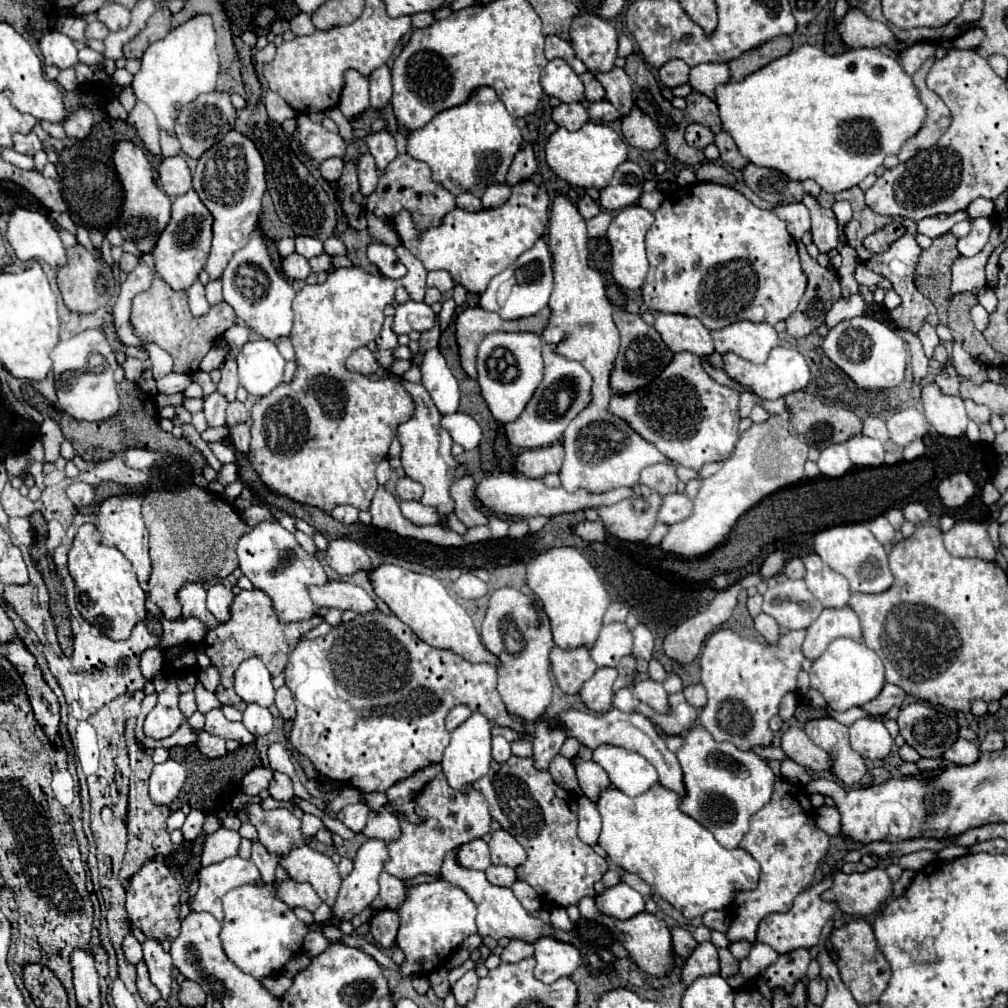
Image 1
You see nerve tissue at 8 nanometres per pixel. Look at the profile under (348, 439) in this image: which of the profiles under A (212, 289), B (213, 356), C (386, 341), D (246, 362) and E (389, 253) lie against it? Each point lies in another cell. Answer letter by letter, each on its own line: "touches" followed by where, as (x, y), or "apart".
A: apart
B: apart
C: touches (380, 328)
D: touches (270, 391)
E: touches (388, 276)

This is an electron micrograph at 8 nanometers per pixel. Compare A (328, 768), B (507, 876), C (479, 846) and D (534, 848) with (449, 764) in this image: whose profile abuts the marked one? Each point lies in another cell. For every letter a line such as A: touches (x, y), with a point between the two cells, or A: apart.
A: touches (484, 716)
B: apart
C: apart
D: touches (484, 775)

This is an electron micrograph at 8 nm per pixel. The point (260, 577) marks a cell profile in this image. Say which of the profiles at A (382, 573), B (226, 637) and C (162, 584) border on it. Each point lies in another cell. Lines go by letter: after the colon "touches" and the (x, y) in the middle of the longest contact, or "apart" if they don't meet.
A: apart
B: touches (276, 609)
C: touches (237, 544)

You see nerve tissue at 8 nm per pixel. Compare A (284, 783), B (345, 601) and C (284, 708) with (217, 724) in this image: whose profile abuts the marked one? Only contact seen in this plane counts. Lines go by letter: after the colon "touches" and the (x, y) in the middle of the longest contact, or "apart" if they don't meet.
A: apart
B: apart
C: apart

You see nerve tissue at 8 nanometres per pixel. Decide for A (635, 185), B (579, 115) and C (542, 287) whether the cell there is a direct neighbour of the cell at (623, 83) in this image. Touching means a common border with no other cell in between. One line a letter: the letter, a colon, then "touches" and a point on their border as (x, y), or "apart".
A: apart
B: apart
C: apart

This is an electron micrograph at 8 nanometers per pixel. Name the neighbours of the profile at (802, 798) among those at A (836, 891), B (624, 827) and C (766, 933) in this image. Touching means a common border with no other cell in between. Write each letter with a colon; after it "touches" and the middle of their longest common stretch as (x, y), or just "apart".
A: apart
B: touches (758, 877)
C: touches (782, 912)

